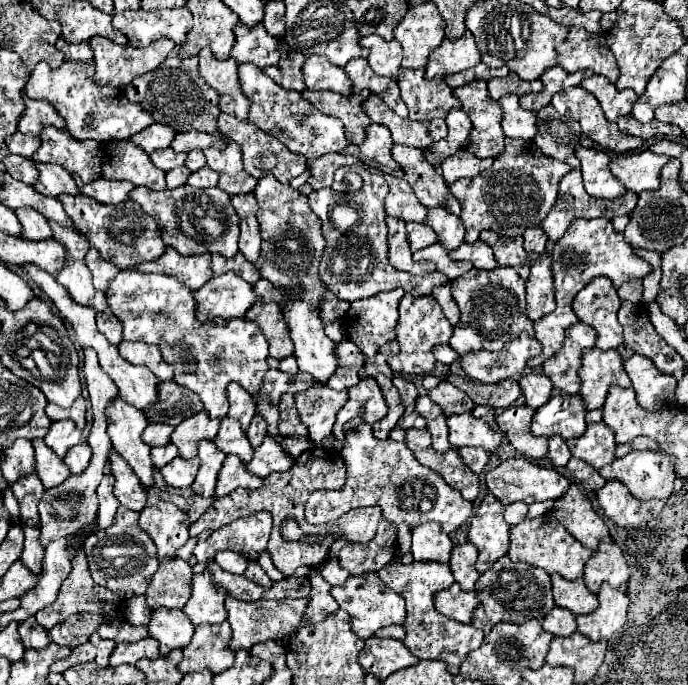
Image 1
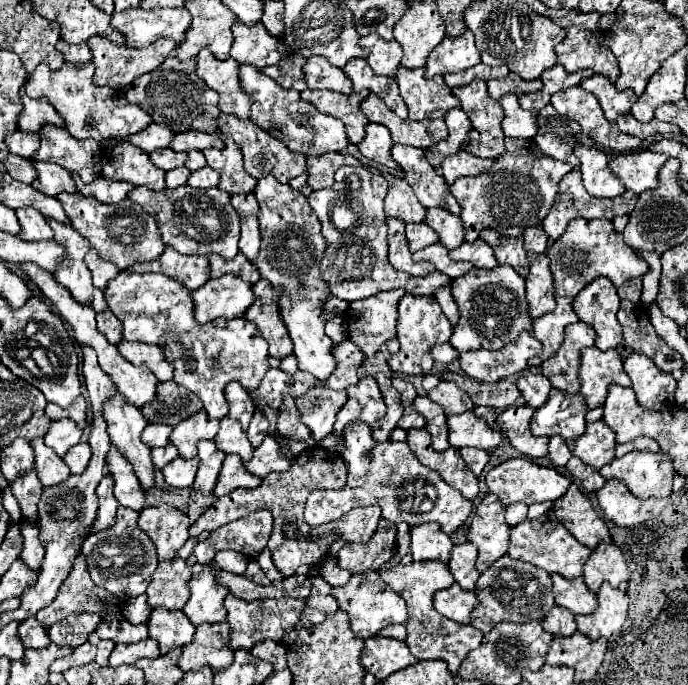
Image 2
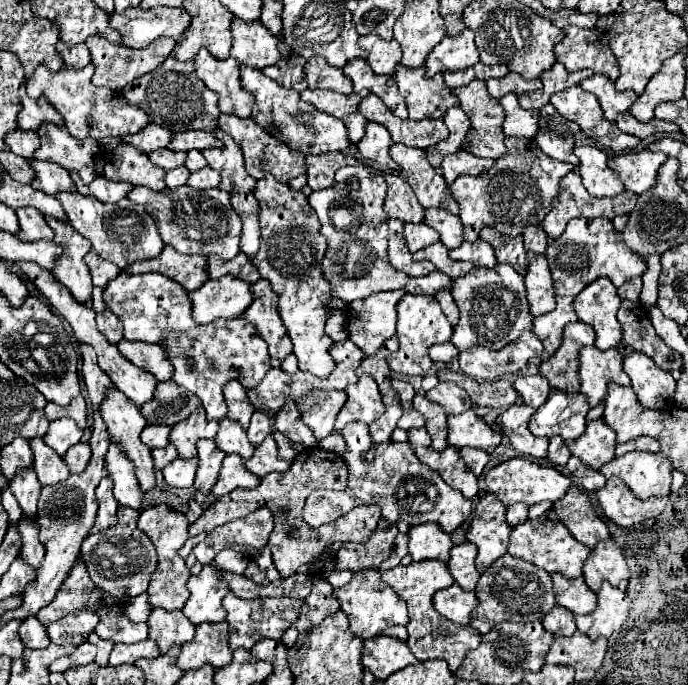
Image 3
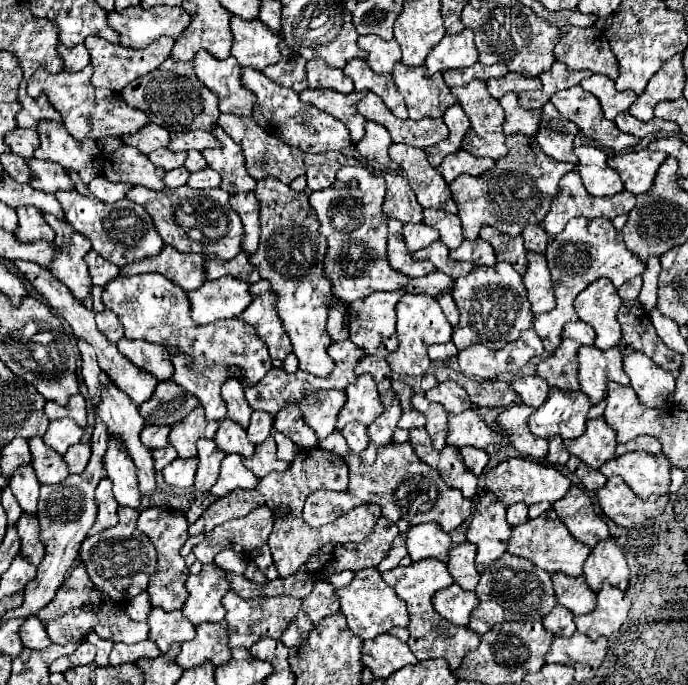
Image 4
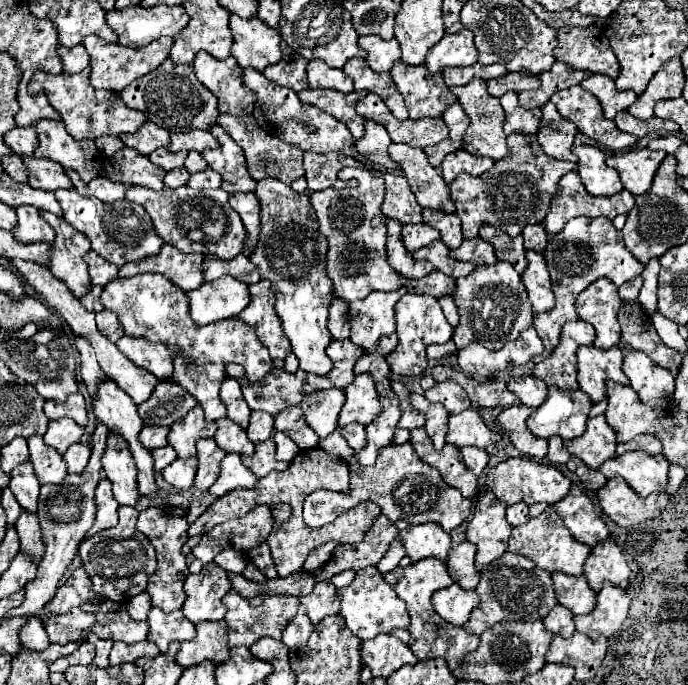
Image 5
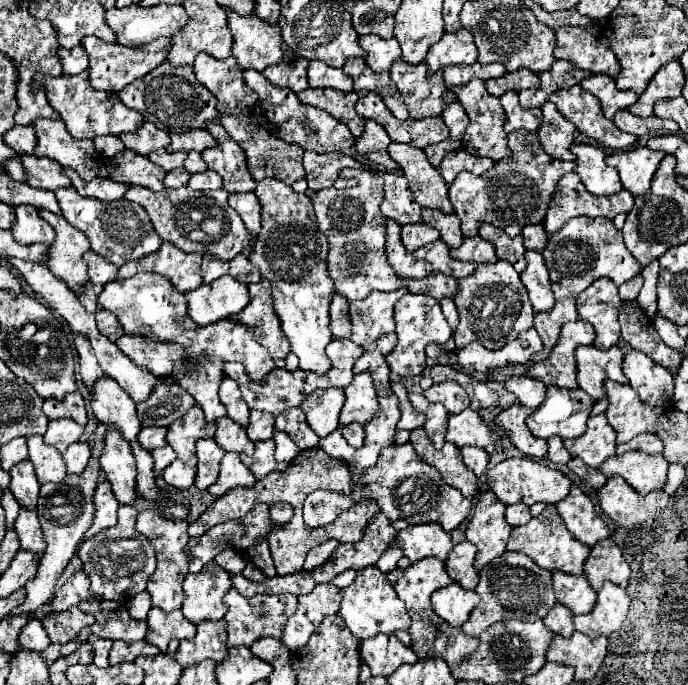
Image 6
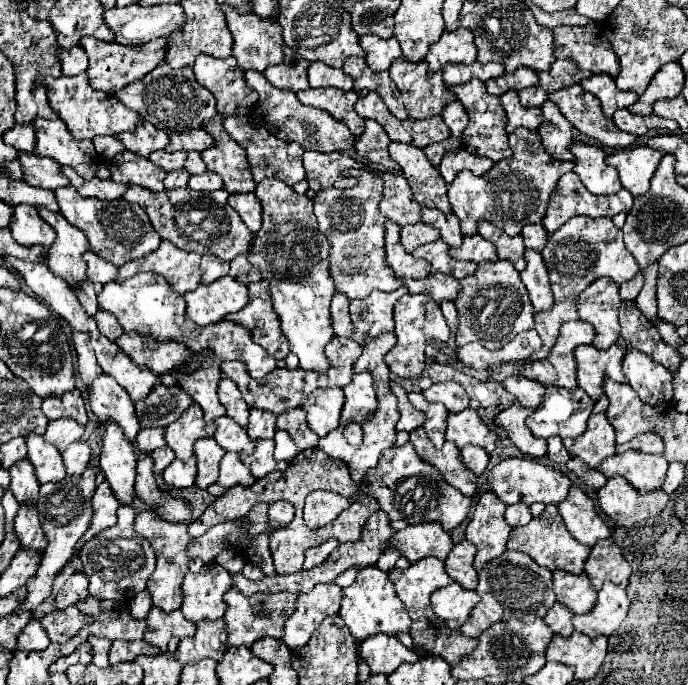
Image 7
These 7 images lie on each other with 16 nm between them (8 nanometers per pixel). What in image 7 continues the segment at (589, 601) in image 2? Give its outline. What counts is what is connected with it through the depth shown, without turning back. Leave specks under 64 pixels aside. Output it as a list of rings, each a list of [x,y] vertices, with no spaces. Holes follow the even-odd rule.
[[[554,570],[554,592],[560,604],[568,606],[574,614],[586,614],[596,602],[596,590],[586,574],[568,574],[564,570]]]

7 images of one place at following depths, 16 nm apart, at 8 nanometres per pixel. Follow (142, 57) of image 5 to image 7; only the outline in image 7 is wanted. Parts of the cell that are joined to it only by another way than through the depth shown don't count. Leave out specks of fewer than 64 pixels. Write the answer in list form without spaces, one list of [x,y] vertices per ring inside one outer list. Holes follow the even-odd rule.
[[[84,36],[84,40],[80,40],[80,46],[86,50],[88,60],[90,60],[90,66],[88,66],[90,86],[94,90],[102,90],[106,94],[116,94],[120,88],[124,88],[124,86],[140,80],[142,76],[146,76],[148,72],[152,72],[162,62],[166,40],[158,38],[158,40],[150,40],[146,44],[124,46],[124,44],[102,42],[102,40],[96,40],[92,36]]]

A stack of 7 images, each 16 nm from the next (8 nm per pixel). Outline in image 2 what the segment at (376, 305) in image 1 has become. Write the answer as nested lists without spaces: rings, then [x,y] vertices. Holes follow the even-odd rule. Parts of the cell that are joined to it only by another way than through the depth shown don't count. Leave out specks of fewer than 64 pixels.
[[[390,290],[376,296],[354,300],[346,312],[348,338],[366,354],[374,356],[376,350],[396,336],[396,306],[406,292]]]

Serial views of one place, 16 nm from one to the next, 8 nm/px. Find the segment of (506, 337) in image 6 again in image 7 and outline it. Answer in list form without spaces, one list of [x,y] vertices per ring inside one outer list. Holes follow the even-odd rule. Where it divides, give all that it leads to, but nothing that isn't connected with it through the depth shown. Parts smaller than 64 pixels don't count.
[[[480,262],[476,274],[460,280],[460,284],[462,294],[454,302],[460,318],[460,326],[456,332],[458,348],[468,342],[480,342],[488,350],[500,350],[518,332],[534,328],[534,308],[512,262]]]

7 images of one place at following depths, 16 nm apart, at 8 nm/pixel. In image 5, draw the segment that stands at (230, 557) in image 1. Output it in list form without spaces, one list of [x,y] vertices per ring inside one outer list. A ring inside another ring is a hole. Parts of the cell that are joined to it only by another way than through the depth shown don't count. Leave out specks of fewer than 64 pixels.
[[[222,550],[216,558],[214,558],[214,562],[220,566],[220,568],[224,568],[226,572],[238,572],[238,574],[242,574],[242,570],[246,568],[246,556],[242,554],[242,552],[236,552],[236,550]]]

